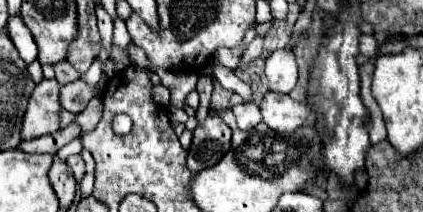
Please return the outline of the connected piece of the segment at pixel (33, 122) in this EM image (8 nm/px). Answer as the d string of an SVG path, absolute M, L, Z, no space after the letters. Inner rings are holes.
M43 79L29 99L27 113L23 117L23 139L37 139L43 135L51 135L59 129L59 113L61 113L61 101L59 101L59 83L55 79Z

